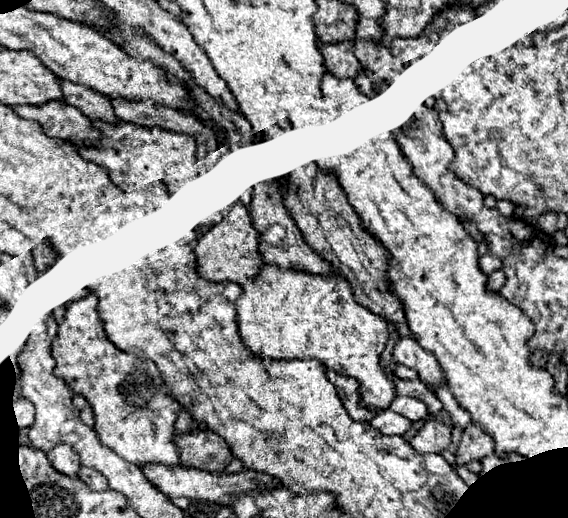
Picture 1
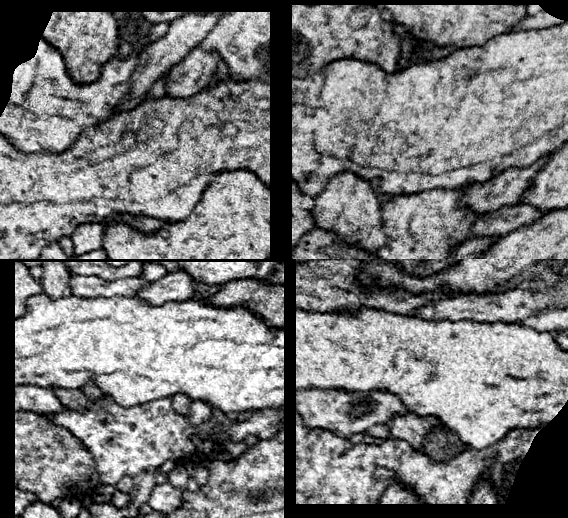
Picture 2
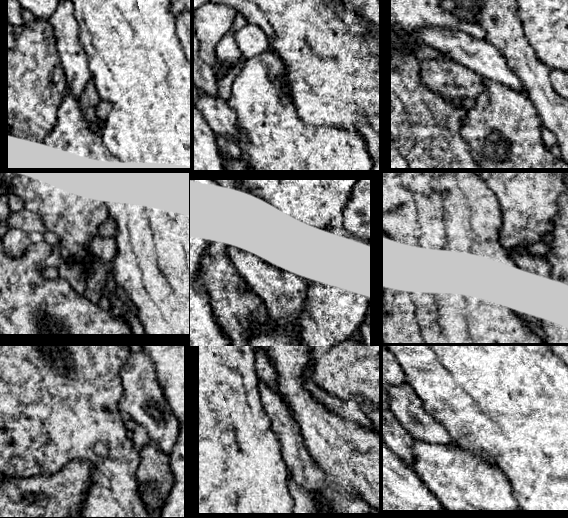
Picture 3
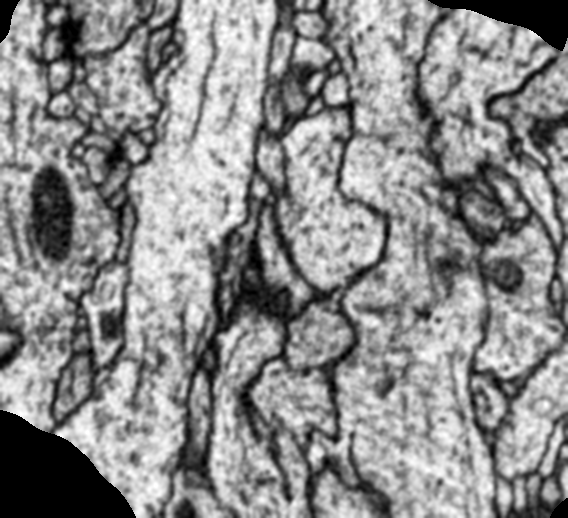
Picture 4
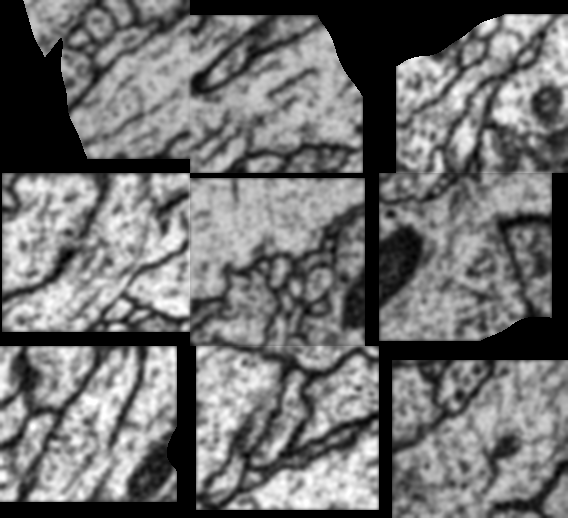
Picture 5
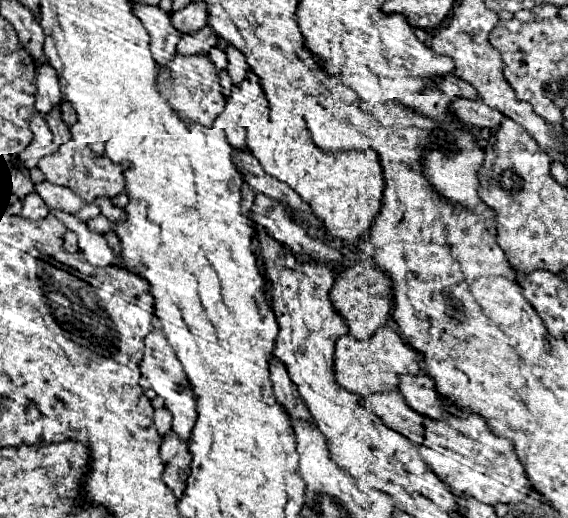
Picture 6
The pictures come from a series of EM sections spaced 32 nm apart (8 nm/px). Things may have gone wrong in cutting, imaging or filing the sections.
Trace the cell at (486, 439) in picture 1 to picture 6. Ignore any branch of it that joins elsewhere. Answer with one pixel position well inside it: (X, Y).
(191, 20)

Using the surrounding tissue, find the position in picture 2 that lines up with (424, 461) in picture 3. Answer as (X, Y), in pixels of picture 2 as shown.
(536, 202)

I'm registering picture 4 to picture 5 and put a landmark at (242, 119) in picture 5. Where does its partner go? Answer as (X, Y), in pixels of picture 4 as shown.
(151, 367)

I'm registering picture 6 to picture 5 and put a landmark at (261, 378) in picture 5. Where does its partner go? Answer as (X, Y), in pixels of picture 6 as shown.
(342, 230)

